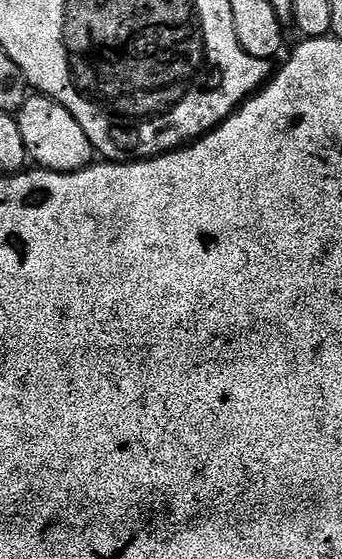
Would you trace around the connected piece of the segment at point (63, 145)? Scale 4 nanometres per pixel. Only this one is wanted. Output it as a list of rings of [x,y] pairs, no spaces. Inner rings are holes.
[[[42,95],[28,96],[27,101],[17,114],[21,127],[21,139],[25,139],[28,158],[38,168],[57,171],[58,173],[72,173],[81,171],[86,165],[96,160],[95,148],[89,143],[89,135],[81,131],[81,123],[61,107],[51,97]]]

